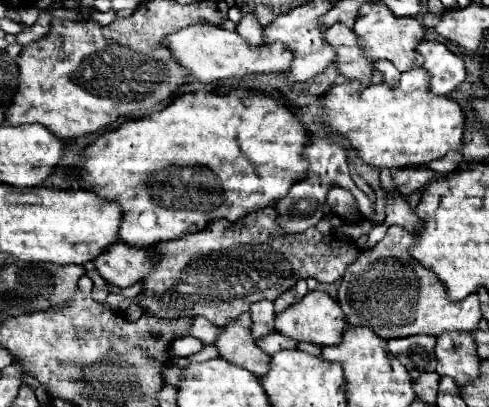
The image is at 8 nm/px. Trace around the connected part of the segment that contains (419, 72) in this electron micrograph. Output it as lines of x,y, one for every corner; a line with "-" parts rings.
425,68
403,72
399,84
393,88
383,82
371,84
361,94
355,94
355,88
347,86
339,96
339,86
333,86
323,96
321,114
323,118
329,116
325,124
333,132
347,136
365,162
381,168
429,164
431,160
443,158
449,150
463,148
463,110
453,98
431,92
431,74

